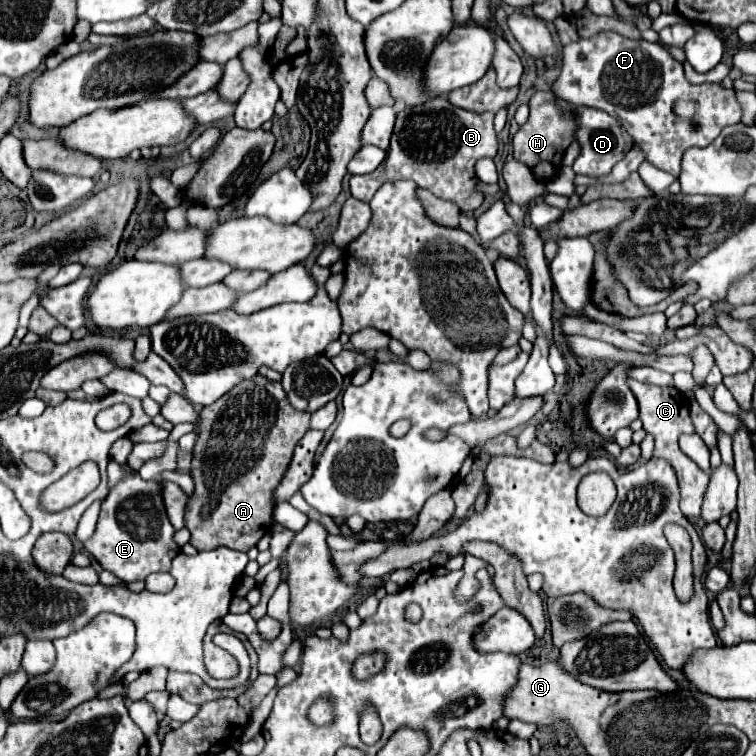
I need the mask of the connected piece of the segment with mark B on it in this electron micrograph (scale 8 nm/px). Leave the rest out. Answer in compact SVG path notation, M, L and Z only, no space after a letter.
M435 97L425 105L399 111L385 161L369 175L353 175L349 181L351 195L361 201L371 201L381 183L411 179L419 183L419 187L429 189L435 197L455 203L461 211L475 211L483 203L483 193L477 187L479 177L475 173L475 163L497 155L493 117L493 113L471 113L459 109L451 105L447 97Z

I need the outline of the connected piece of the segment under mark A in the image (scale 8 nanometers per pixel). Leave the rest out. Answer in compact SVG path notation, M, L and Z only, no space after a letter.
M261 375L241 383L237 389L223 395L201 411L201 435L193 449L191 477L195 479L195 495L189 499L185 513L185 527L191 531L191 545L197 551L211 551L215 547L229 547L235 551L249 551L267 533L271 523L271 493L281 481L297 441L309 429L309 413L299 413L289 405L281 381L269 381Z

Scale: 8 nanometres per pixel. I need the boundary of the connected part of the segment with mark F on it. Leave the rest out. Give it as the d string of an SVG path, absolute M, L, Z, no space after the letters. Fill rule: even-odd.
M613 31L597 33L589 39L579 37L579 41L565 45L563 47L561 75L553 83L553 91L557 95L561 95L563 99L573 101L575 105L595 107L595 109L601 109L601 111L621 119L621 123L629 125L623 129L631 135L633 145L643 151L645 161L649 161L657 169L663 169L675 177L679 175L681 157L689 147L709 145L713 139L719 137L723 127L733 125L733 123L741 123L741 117L743 117L743 109L737 101L735 89L725 89L725 87L715 85L715 83L693 85L685 79L683 65L679 61L675 61L665 49L661 49L659 43L649 43L643 39L627 39L627 37L613 33ZM677 95L693 95L693 99L697 101L697 115L693 117L693 121L679 121L673 115L671 105L673 105L673 99Z

